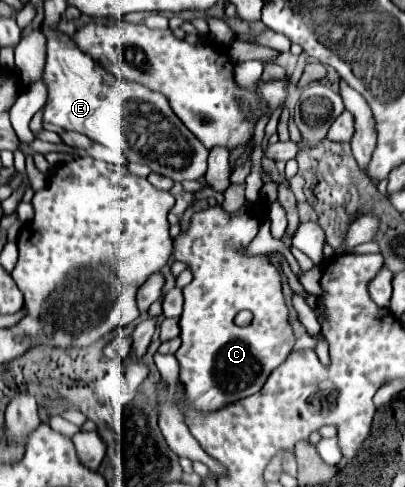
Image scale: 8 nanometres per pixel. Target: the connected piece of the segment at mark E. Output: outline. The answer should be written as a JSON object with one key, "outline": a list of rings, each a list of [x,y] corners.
{"outline":[[[42,24],[42,28],[48,36],[48,56],[42,76],[48,86],[44,122],[80,132],[92,140],[92,146],[82,150],[82,156],[71,154],[73,160],[94,158],[116,164],[116,160],[124,156],[128,172],[146,178],[152,168],[152,172],[168,176],[174,182],[198,180],[206,174],[208,148],[204,148],[202,142],[196,140],[194,134],[178,120],[162,94],[136,82],[118,80],[114,74],[98,66],[88,54],[78,50],[72,38],[62,32],[54,32],[46,24]]]}

